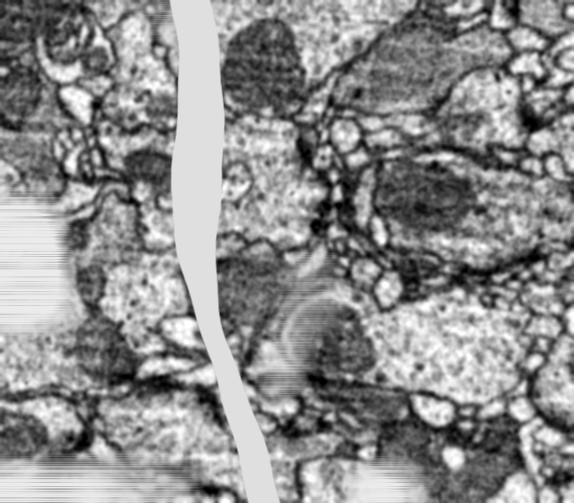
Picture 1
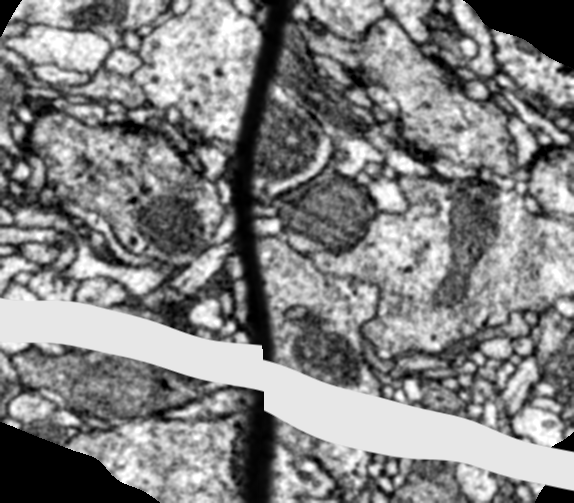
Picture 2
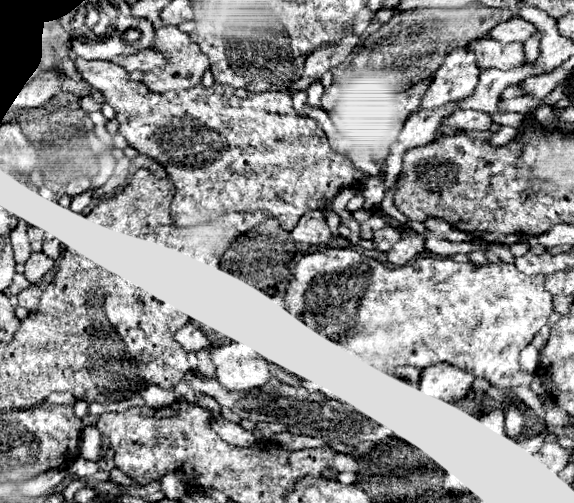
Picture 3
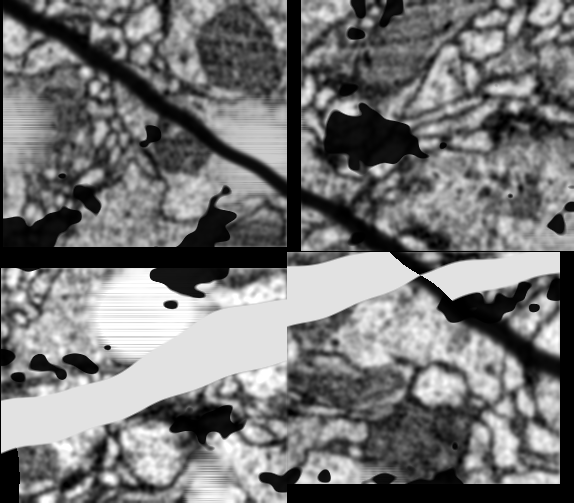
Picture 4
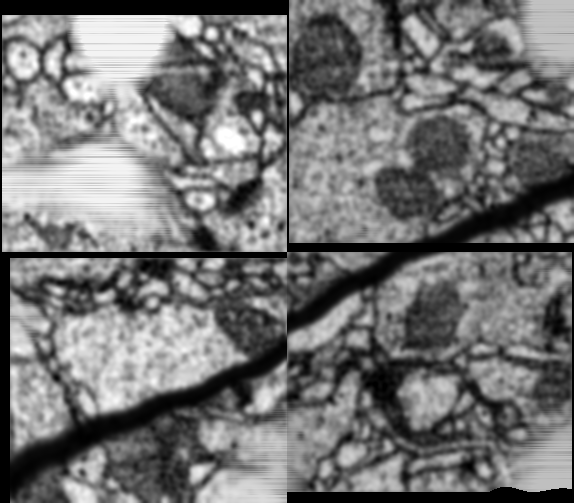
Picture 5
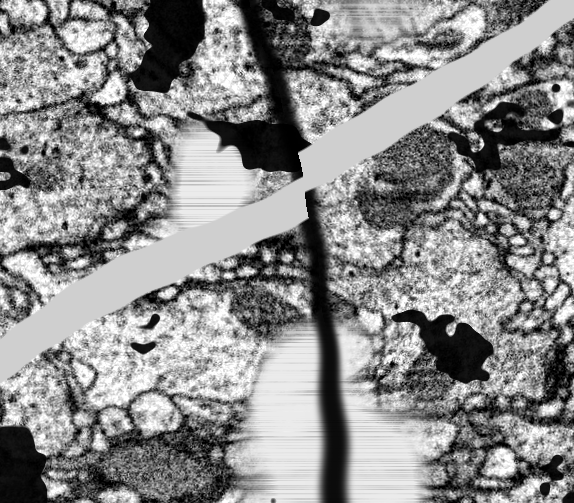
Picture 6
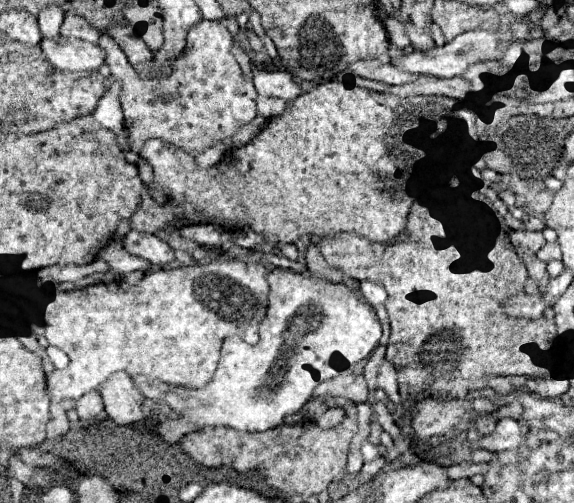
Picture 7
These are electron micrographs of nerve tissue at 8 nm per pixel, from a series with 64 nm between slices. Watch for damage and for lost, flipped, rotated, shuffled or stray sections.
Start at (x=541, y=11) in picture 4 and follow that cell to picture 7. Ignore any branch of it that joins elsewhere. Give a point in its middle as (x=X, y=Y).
(x=19, y=26)

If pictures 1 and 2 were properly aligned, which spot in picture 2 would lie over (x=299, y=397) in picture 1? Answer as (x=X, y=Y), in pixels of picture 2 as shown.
(x=337, y=99)

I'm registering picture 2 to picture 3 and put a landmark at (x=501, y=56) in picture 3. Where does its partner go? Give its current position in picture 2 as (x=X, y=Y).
(x=45, y=290)

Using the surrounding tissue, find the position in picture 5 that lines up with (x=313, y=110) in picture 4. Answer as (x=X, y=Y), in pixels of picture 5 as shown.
(x=268, y=139)

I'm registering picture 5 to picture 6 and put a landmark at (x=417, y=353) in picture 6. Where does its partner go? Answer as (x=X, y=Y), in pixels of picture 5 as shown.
(x=411, y=299)

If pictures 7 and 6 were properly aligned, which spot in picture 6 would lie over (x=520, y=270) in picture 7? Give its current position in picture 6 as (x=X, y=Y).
(x=514, y=287)

